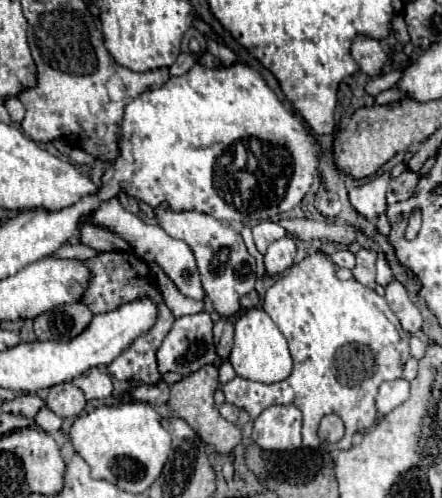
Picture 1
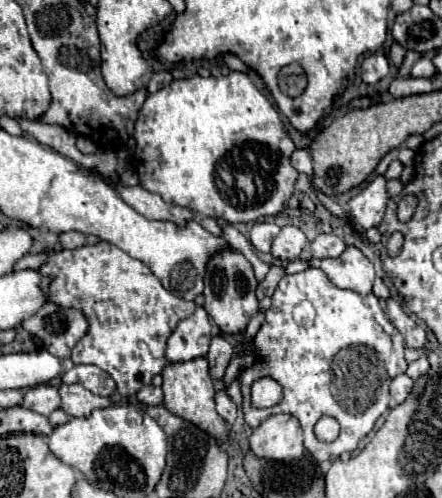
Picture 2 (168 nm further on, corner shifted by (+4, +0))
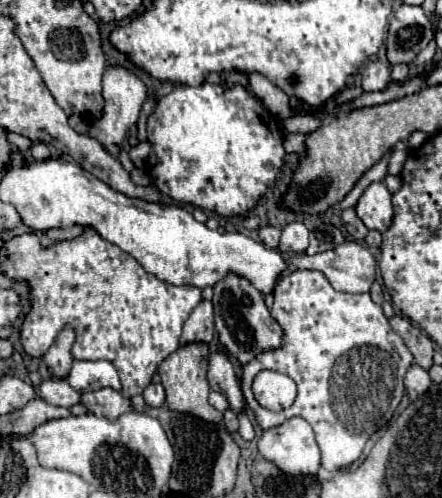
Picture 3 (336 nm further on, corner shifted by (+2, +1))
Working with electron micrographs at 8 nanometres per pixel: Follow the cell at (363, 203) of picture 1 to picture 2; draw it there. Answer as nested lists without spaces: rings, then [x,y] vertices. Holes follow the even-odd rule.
[[[379,175],[349,201],[353,223],[361,229],[377,227],[385,215],[387,201],[389,195],[385,189],[385,177]]]

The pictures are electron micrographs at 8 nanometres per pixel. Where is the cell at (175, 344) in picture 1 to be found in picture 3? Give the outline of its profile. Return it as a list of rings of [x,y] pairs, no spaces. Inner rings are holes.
[[[203,300],[193,314],[189,316],[189,320],[183,326],[183,334],[181,334],[181,344],[189,344],[189,342],[211,342],[215,334],[215,324],[213,324],[213,306],[209,300]]]

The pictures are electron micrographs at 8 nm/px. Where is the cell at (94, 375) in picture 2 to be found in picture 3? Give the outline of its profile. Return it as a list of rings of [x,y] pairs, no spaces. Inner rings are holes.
[[[73,360],[73,368],[65,380],[75,390],[81,390],[81,392],[101,390],[101,388],[121,390],[119,374],[117,374],[115,366],[107,360],[95,360],[95,362]]]

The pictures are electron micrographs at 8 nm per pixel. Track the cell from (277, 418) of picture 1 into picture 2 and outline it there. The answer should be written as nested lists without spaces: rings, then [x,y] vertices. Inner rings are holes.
[[[289,413],[267,417],[259,427],[253,429],[249,443],[257,457],[273,461],[293,461],[303,455],[301,425]]]

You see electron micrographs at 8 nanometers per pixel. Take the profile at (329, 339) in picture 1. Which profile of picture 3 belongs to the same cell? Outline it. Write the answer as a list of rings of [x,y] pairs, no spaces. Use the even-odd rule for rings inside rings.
[[[295,270],[287,274],[277,282],[273,296],[275,302],[271,314],[285,330],[285,344],[279,350],[269,350],[259,354],[259,358],[243,366],[241,386],[245,386],[247,406],[249,410],[253,410],[257,424],[263,430],[279,426],[291,416],[303,416],[315,430],[321,448],[321,466],[327,470],[347,468],[361,456],[367,438],[377,430],[381,430],[383,426],[387,426],[387,422],[393,418],[405,394],[403,378],[409,366],[413,364],[413,354],[407,350],[403,338],[391,330],[389,320],[383,316],[381,306],[375,304],[369,294],[339,292],[329,284],[327,276],[319,270]],[[265,368],[285,372],[297,384],[297,398],[293,406],[281,412],[259,408],[251,392],[251,382]]]

